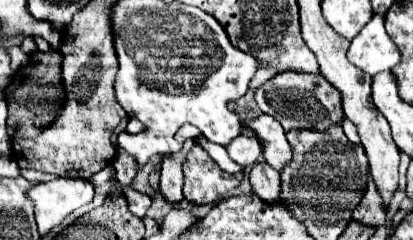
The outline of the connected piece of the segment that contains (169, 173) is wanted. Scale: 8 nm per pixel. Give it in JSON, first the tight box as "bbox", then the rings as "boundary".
{"bbox":[160,138,194,202],"boundary":[[[188,138],[182,144],[182,150],[178,154],[170,154],[164,156],[162,160],[162,174],[160,174],[160,192],[164,194],[166,200],[170,202],[178,202],[182,200],[182,166],[186,162],[186,156],[190,152],[190,148],[194,146],[194,138]]]}

